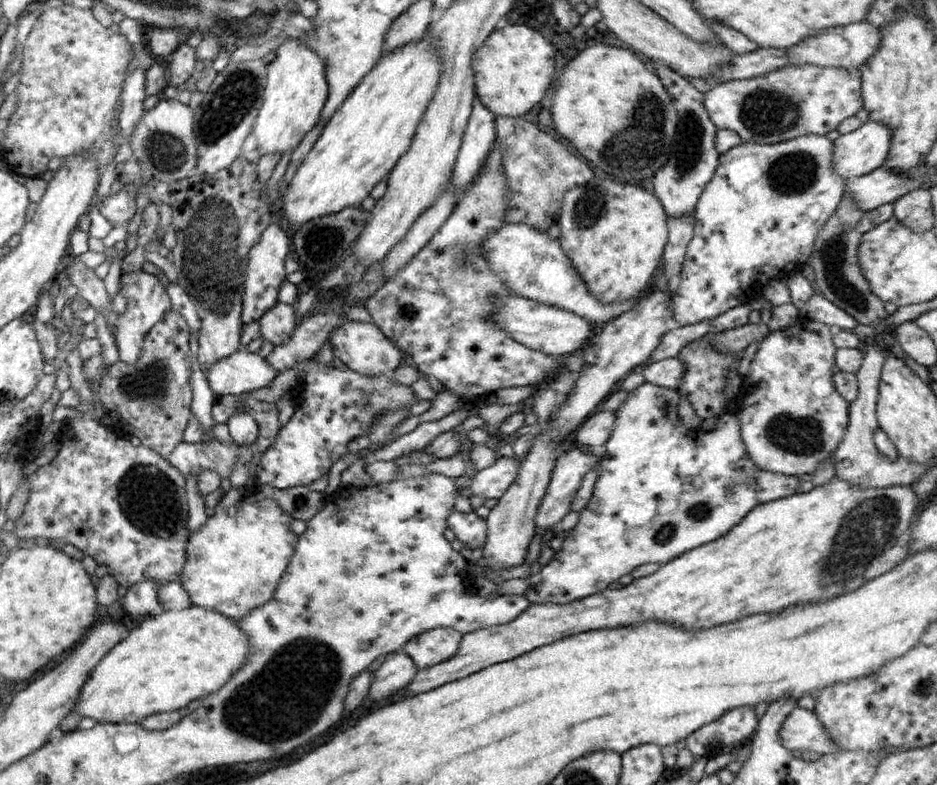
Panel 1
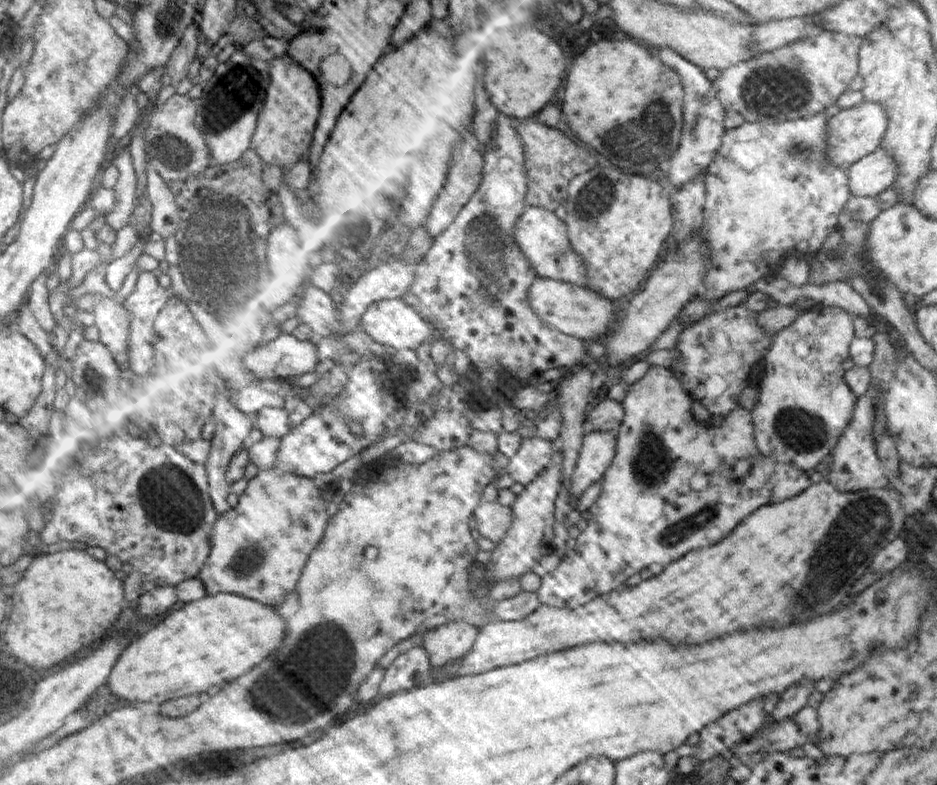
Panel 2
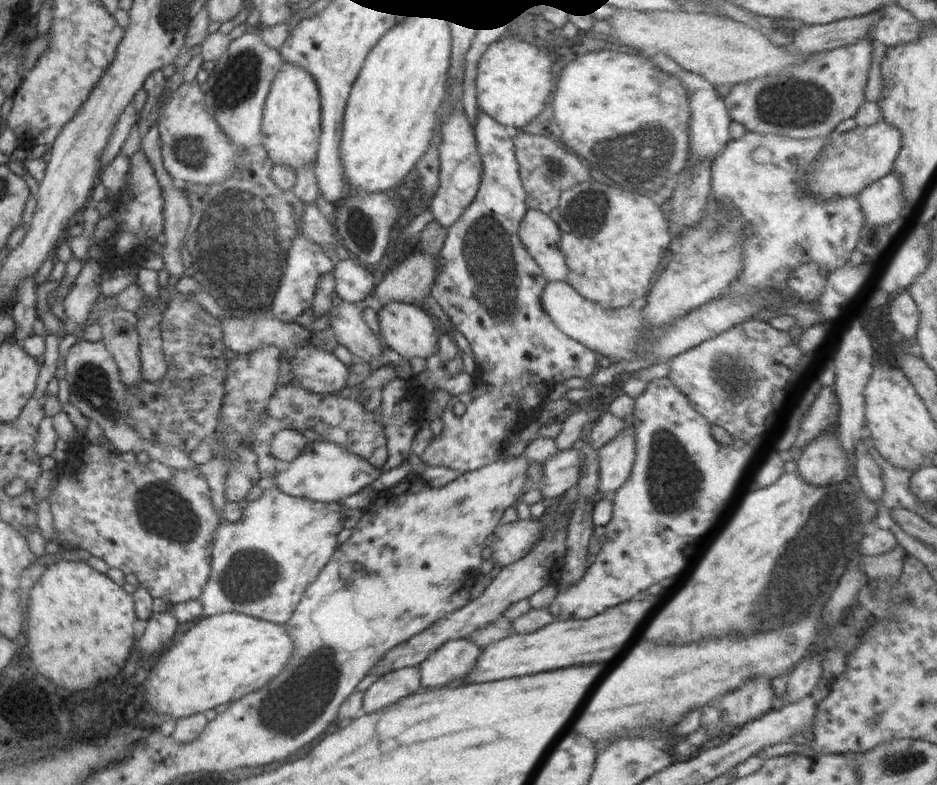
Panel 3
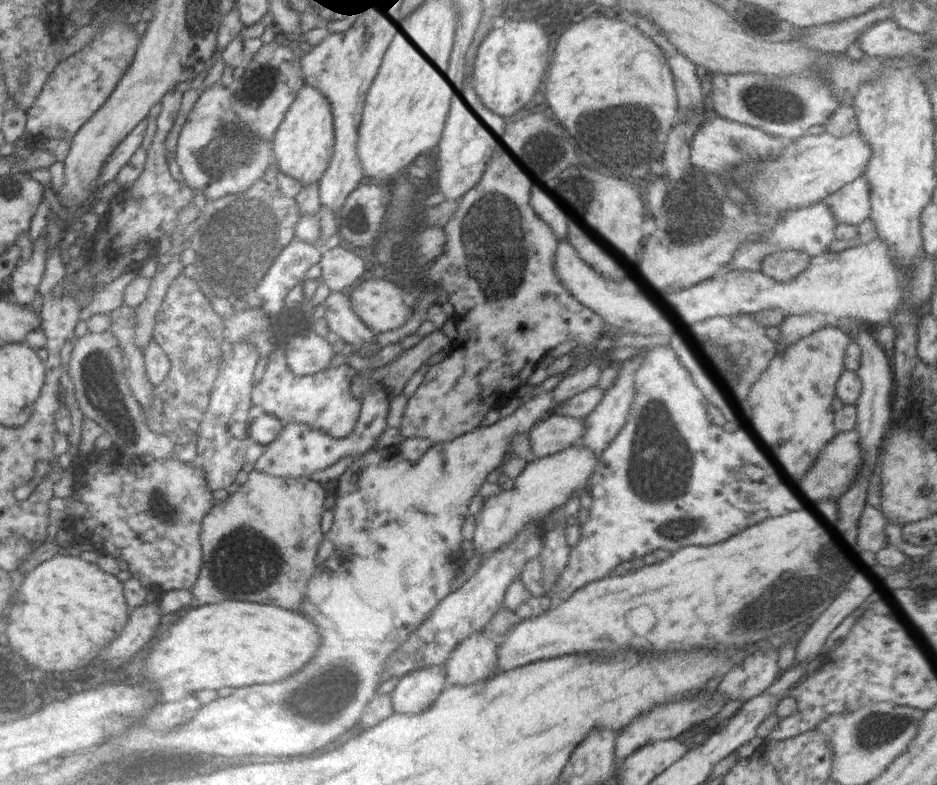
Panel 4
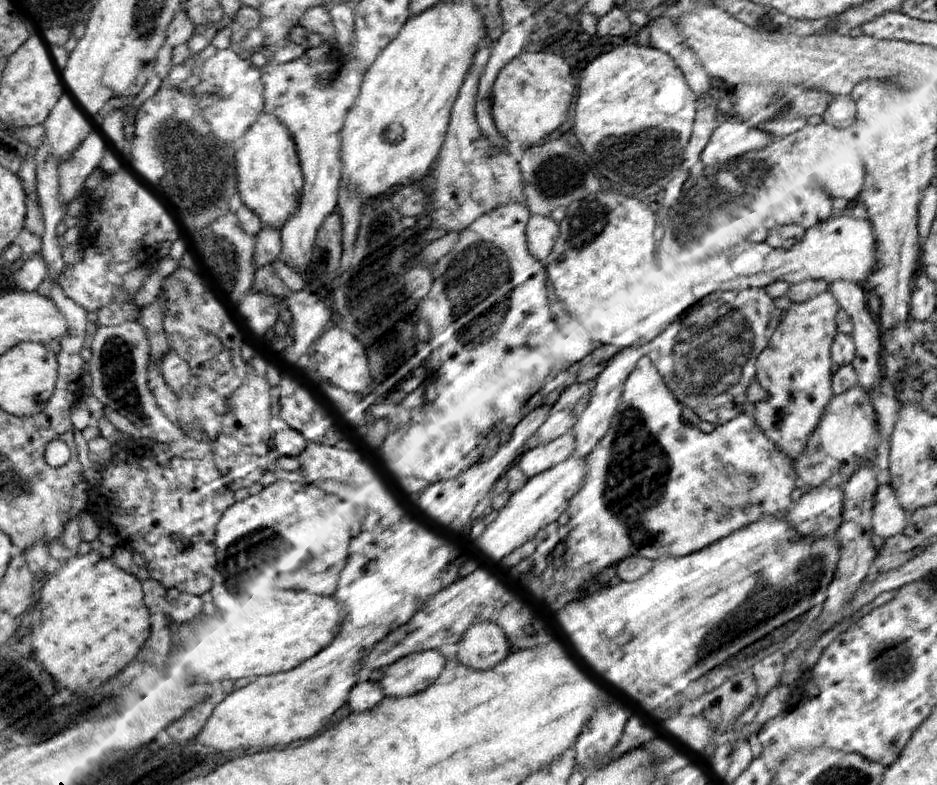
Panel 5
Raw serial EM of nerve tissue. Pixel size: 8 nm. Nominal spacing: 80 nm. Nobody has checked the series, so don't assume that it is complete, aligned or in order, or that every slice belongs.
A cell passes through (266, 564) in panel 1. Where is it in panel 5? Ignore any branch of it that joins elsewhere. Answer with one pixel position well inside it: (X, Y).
(281, 550)

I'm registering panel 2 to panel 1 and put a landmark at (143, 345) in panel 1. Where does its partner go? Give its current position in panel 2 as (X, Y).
(145, 347)

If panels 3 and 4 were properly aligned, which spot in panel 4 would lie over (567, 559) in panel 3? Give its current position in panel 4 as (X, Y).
(548, 533)

